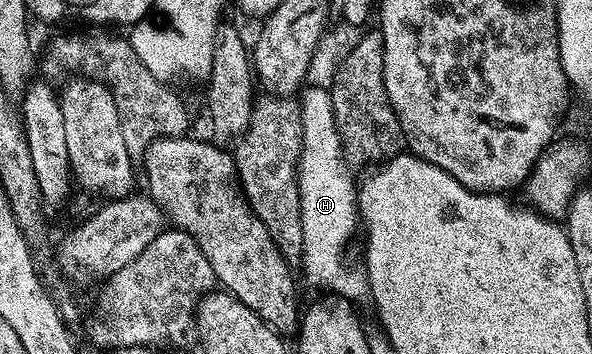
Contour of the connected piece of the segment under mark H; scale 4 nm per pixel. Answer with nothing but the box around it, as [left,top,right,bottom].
[297,84,373,307]

